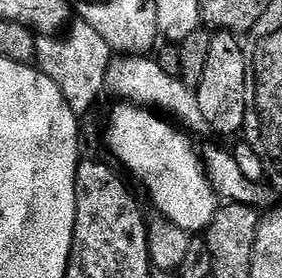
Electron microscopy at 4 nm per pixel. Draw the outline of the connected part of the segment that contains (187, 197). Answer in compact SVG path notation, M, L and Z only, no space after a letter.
M137 103L118 105L121 106L110 115L109 130L105 133L105 141L113 152L112 160L126 174L134 173L145 184L145 189L157 208L154 210L175 227L190 235L200 234L197 233L200 229L208 230L217 216L219 198L213 192L213 184L205 173L202 158L198 150L197 153L193 150L188 135L180 133L185 131L158 115L152 108Z

